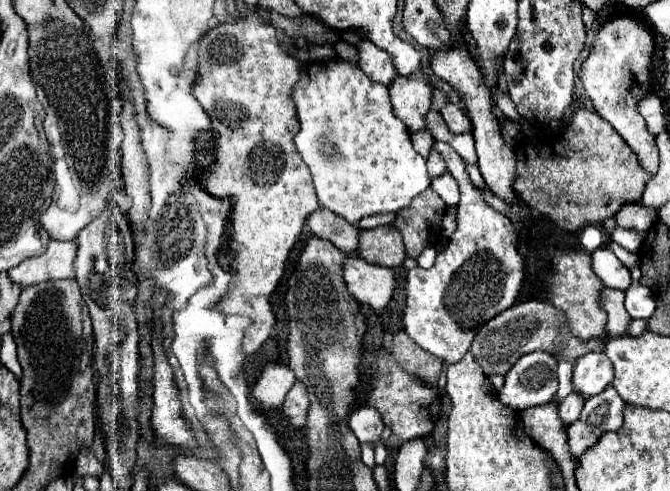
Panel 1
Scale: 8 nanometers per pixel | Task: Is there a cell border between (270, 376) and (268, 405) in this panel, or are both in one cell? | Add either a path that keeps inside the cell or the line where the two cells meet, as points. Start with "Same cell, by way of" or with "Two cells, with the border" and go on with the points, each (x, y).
Same cell, by way of (271, 391)

